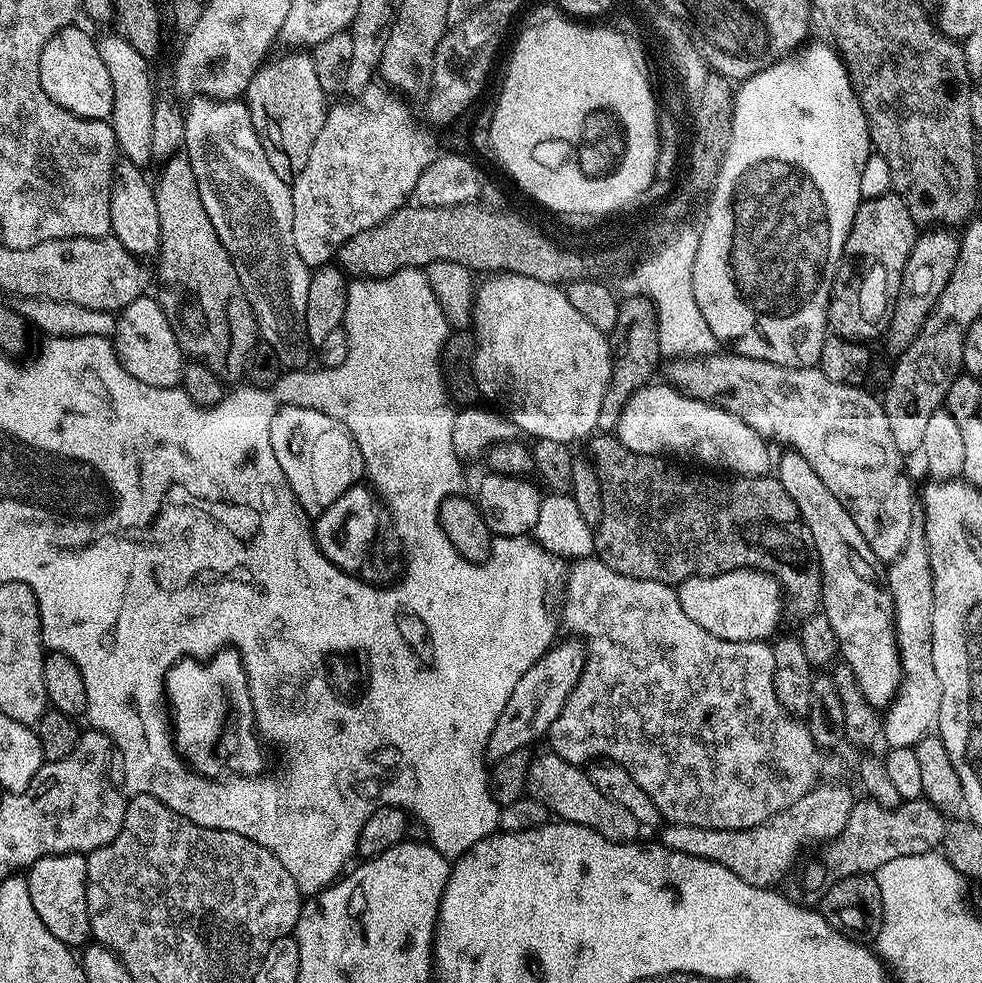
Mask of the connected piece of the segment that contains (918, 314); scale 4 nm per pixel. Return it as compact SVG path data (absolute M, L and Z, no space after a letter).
M936 226L931 230L919 233L910 250L910 258L904 267L902 282L895 300L892 301L892 314L886 325L888 344L893 353L903 352L910 342L922 330L926 318L934 310L942 290L946 290L946 282L950 282L950 274L954 274L956 259L960 253L960 236L944 226Z

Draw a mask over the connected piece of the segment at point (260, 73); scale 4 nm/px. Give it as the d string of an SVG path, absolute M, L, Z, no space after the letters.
M292 50L281 60L261 64L254 74L246 93L246 103L250 110L250 118L254 122L254 130L260 136L262 146L266 150L266 158L270 158L270 166L274 166L274 174L289 182L296 179L302 166L308 164L310 150L314 146L314 138L318 138L318 130L322 130L326 115L326 94L318 83L318 74L314 71L311 55L304 50Z

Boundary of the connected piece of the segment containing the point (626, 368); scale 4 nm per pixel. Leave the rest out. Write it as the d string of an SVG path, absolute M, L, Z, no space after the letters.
M633 295L620 304L618 322L610 334L612 345L612 382L604 395L602 410L598 410L597 429L604 434L615 433L618 418L626 410L626 402L653 379L656 367L662 364L659 350L658 330L656 329L656 309L652 301L641 295Z

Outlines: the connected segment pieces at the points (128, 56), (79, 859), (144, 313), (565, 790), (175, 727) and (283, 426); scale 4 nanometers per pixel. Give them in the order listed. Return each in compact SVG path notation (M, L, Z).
M120 32L99 37L96 44L114 88L114 106L110 123L115 132L117 149L132 164L149 167L153 163L153 112L156 93L155 86L152 86L149 59L140 54Z
M71 852L61 856L43 856L27 869L30 886L30 902L34 902L34 910L38 910L38 918L46 925L46 930L58 938L58 942L69 946L84 946L89 943L90 914L86 906L86 886L88 885L87 855Z
M145 294L140 296L130 306L120 309L116 321L114 347L120 364L138 378L138 382L146 382L146 386L159 388L175 388L184 379L186 357L174 338L174 330L170 330L170 322L166 322L166 314L162 310L159 299Z
M555 754L537 755L530 766L527 795L548 808L553 817L570 824L581 824L616 844L627 844L637 839L642 826L621 804L598 794L598 786L590 782L587 771L581 765L566 762Z
M229 646L207 658L179 660L164 680L164 691L170 705L170 728L174 733L176 751L190 768L204 768L204 772L220 772L220 768L240 768L240 772L256 772L260 768L260 748L252 736L252 713L248 675L235 648Z
M281 404L271 418L270 442L283 476L310 518L323 517L334 501L365 475L364 459L349 427L324 411Z

